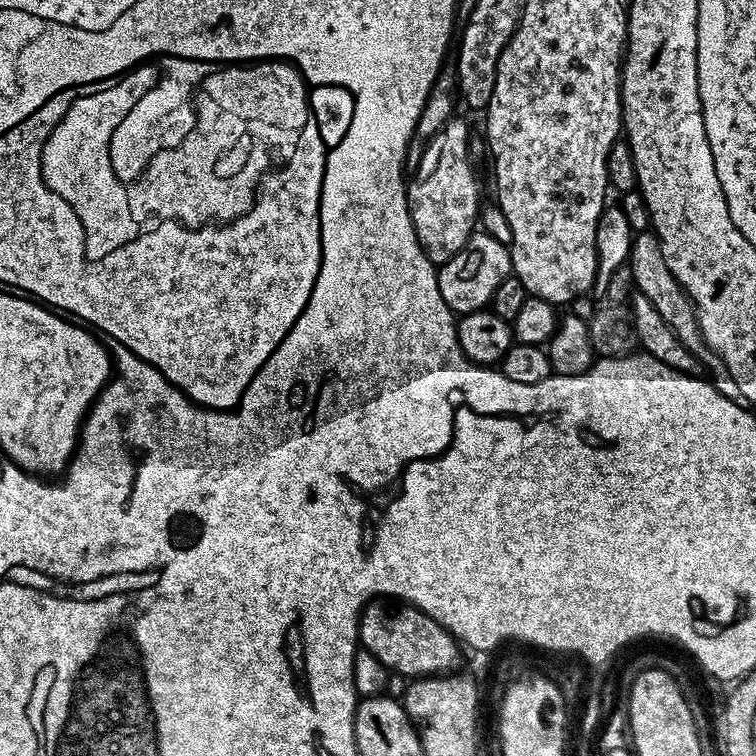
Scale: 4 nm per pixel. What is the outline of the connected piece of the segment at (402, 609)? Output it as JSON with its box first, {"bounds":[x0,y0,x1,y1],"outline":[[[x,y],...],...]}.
{"bounds":[359,598,461,678],"outline":[[[376,598],[371,604],[364,607],[360,613],[360,638],[359,643],[363,651],[374,654],[378,662],[387,666],[389,672],[397,672],[409,678],[423,678],[426,676],[438,676],[448,674],[460,660],[461,645],[456,637],[450,635],[446,629],[434,618],[430,618],[422,610],[413,608],[412,605],[397,602],[391,598]]]}

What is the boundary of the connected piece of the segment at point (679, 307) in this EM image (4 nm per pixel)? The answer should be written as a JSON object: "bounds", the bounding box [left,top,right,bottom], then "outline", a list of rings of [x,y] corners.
{"bounds":[628,230,742,402],"outline":[[[649,230],[633,235],[632,252],[628,255],[628,264],[632,270],[632,283],[635,291],[646,294],[646,298],[650,298],[650,302],[657,308],[658,314],[662,314],[666,326],[670,326],[670,330],[674,330],[674,334],[678,334],[678,338],[690,350],[690,354],[694,354],[696,361],[706,369],[706,372],[709,372],[707,375],[710,377],[712,385],[726,398],[737,402],[742,401],[742,390],[738,390],[738,382],[734,382],[734,378],[730,378],[730,370],[726,370],[726,362],[722,362],[720,355],[702,338],[700,327],[696,321],[696,308],[674,278],[674,274],[670,274],[670,266],[666,266],[666,262],[662,258],[660,240],[656,237],[655,232]]]}

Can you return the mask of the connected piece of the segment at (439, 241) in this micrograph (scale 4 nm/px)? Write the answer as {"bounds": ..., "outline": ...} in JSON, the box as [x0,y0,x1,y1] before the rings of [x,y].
{"bounds":[406,118,482,265],"outline":[[[459,118],[447,120],[424,145],[420,165],[411,173],[406,184],[408,213],[416,231],[418,242],[434,265],[450,262],[462,246],[472,237],[482,211],[480,180],[476,177],[474,157],[468,151],[468,124]]]}

